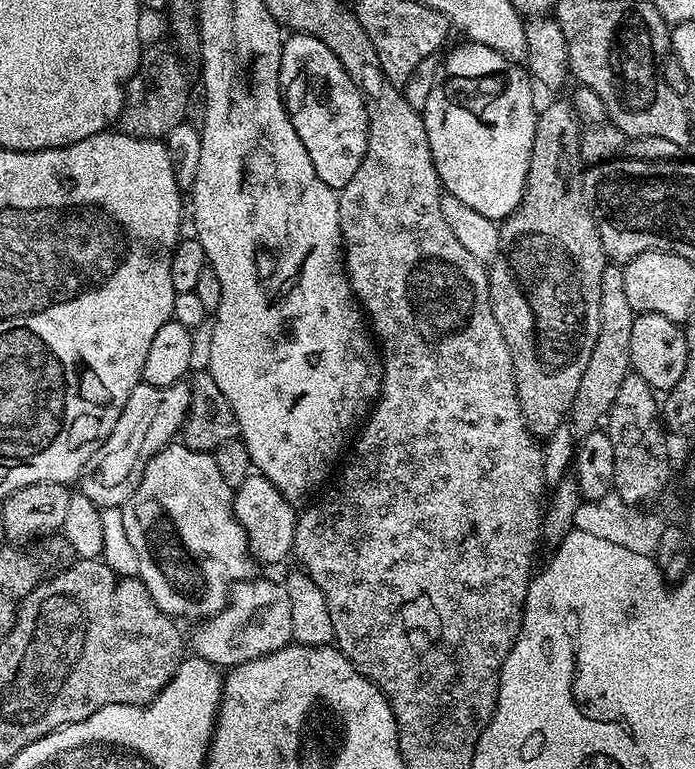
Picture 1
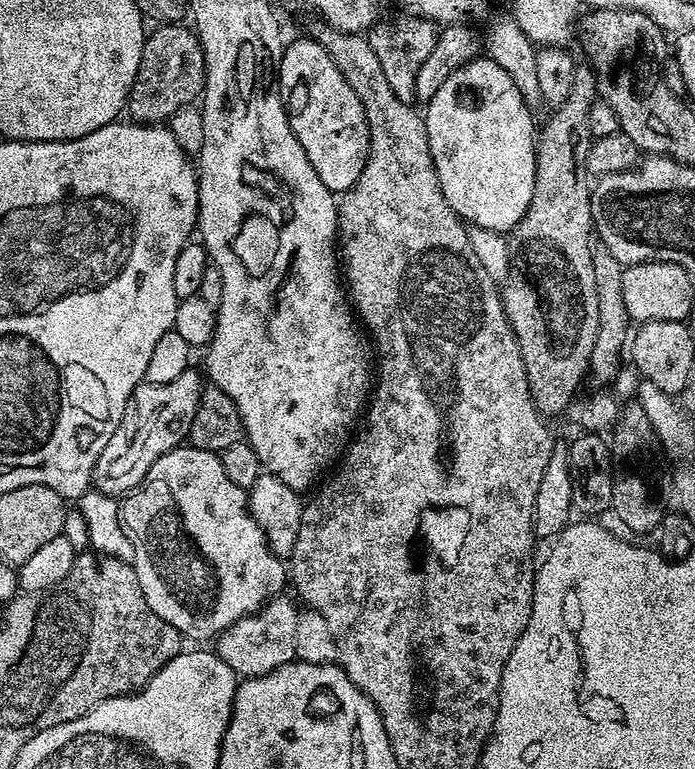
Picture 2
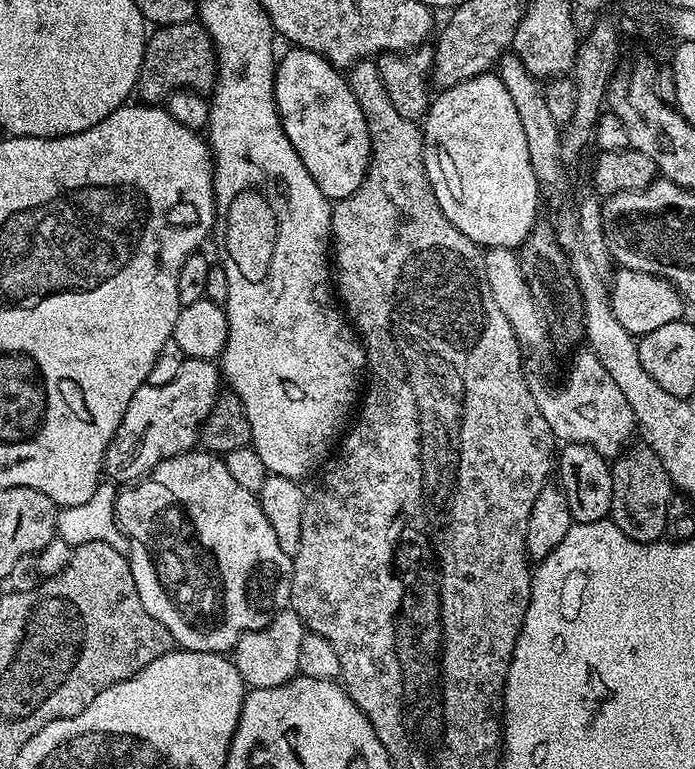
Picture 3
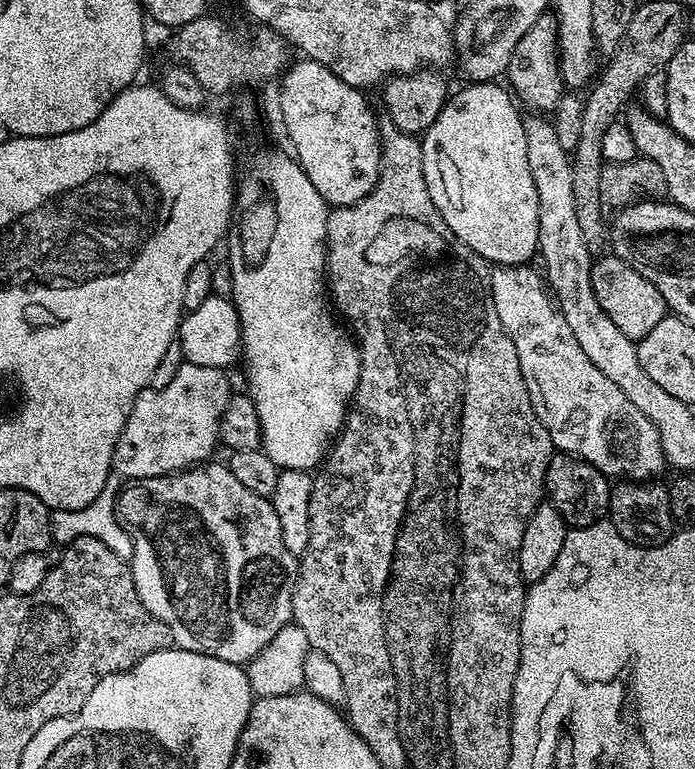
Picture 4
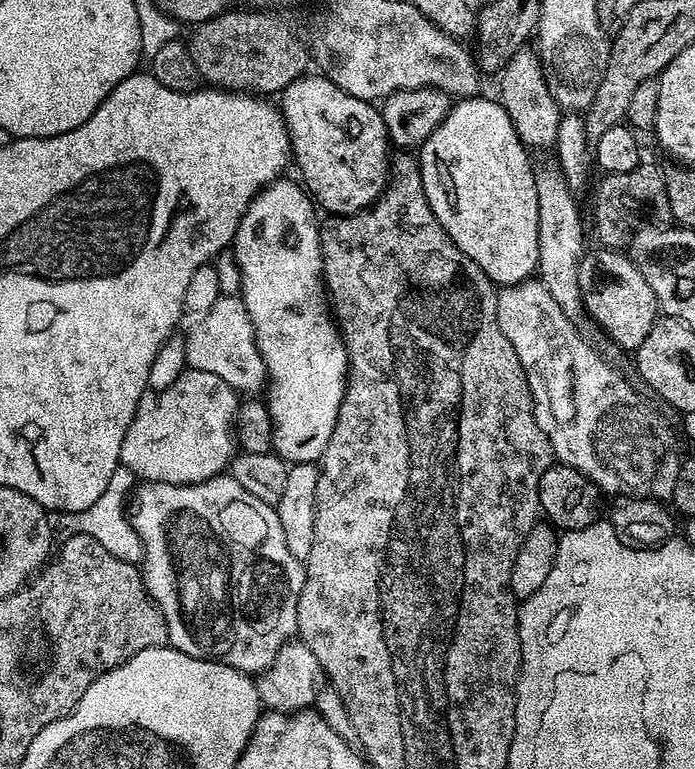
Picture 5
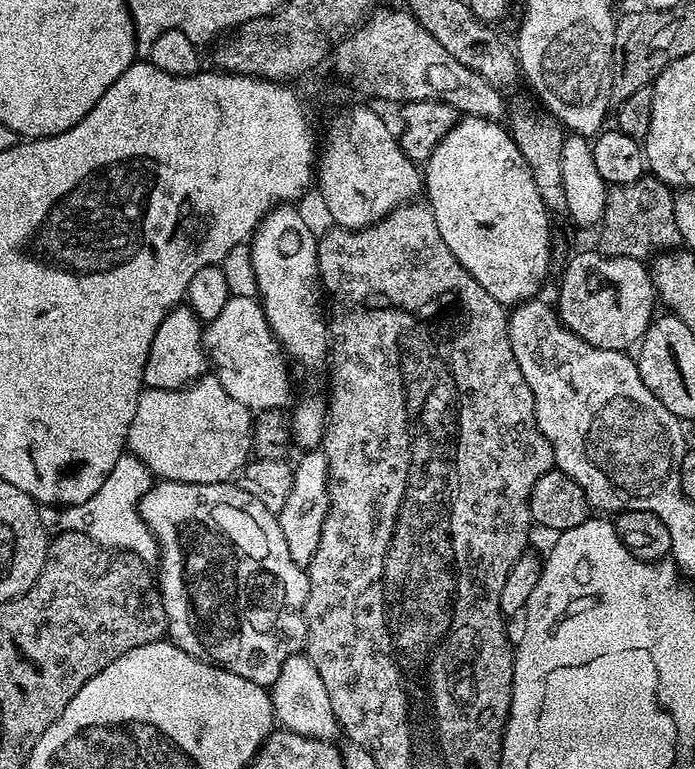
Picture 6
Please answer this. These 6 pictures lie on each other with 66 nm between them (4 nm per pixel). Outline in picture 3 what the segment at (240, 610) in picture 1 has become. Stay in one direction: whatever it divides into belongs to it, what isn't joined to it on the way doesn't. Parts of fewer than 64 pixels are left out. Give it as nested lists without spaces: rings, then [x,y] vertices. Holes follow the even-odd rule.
[[[291,610],[276,613],[262,630],[242,634],[236,647],[230,653],[230,659],[236,665],[238,674],[249,689],[282,686],[300,671],[298,653],[302,650],[302,638],[305,634],[304,623],[298,614]]]

